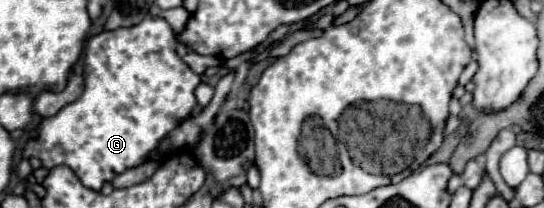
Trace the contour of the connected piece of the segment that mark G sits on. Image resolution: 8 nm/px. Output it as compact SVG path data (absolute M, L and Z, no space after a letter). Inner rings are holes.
M147 16L141 24L133 28L117 28L113 32L101 32L91 36L85 46L85 66L83 94L61 108L51 118L43 118L39 126L39 136L29 140L23 158L39 158L45 168L69 166L83 186L91 190L101 190L105 182L111 182L115 174L121 174L129 168L135 168L147 160L161 140L179 128L195 110L195 88L201 82L201 76L195 74L175 52L177 38L171 26L161 18Z

